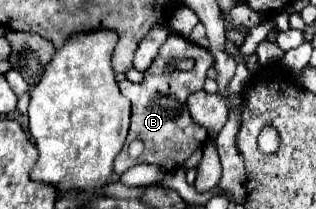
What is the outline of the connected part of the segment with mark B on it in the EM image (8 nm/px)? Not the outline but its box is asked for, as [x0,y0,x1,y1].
[114,36,212,176]

